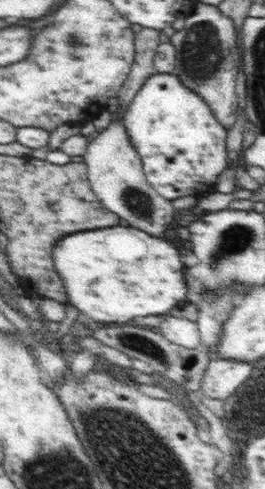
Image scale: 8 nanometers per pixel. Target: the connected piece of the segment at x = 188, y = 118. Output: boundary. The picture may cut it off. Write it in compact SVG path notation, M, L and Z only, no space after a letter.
M174 72L149 76L122 118L130 142L142 159L150 187L168 200L190 195L199 197L214 190L218 176L223 174L227 166L226 128L218 122L206 101L172 74Z

